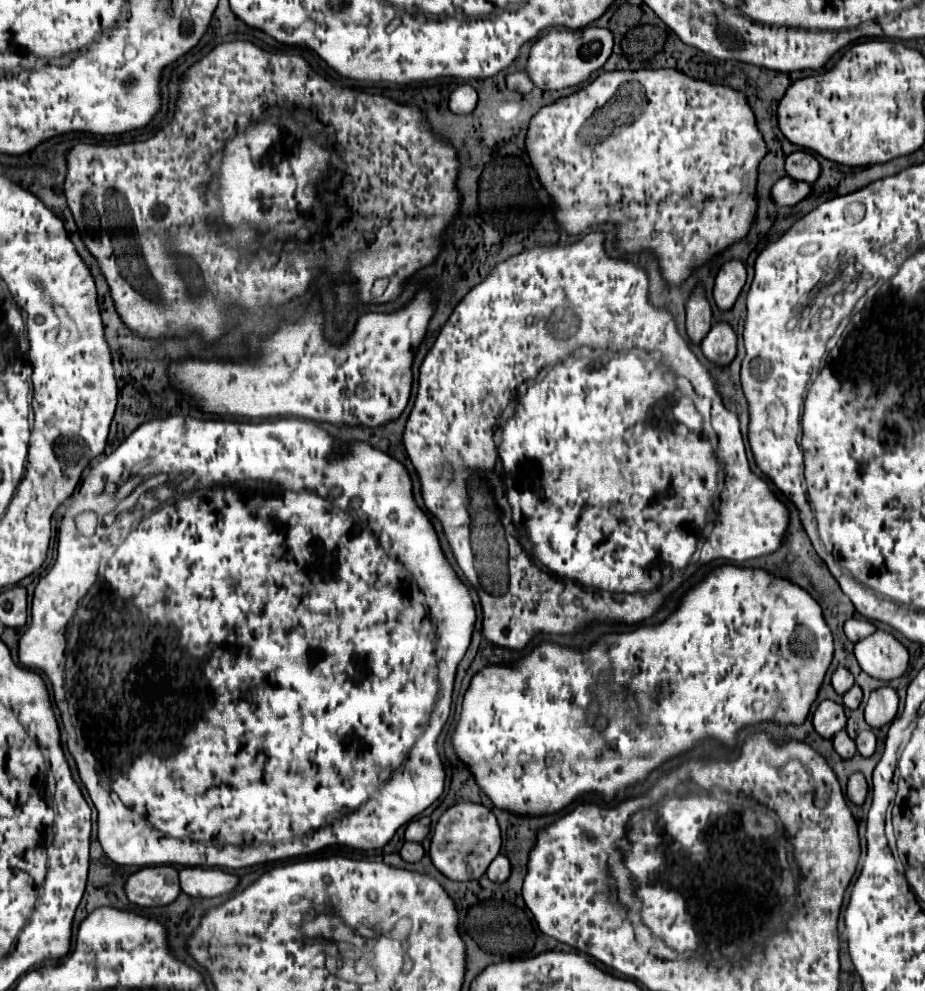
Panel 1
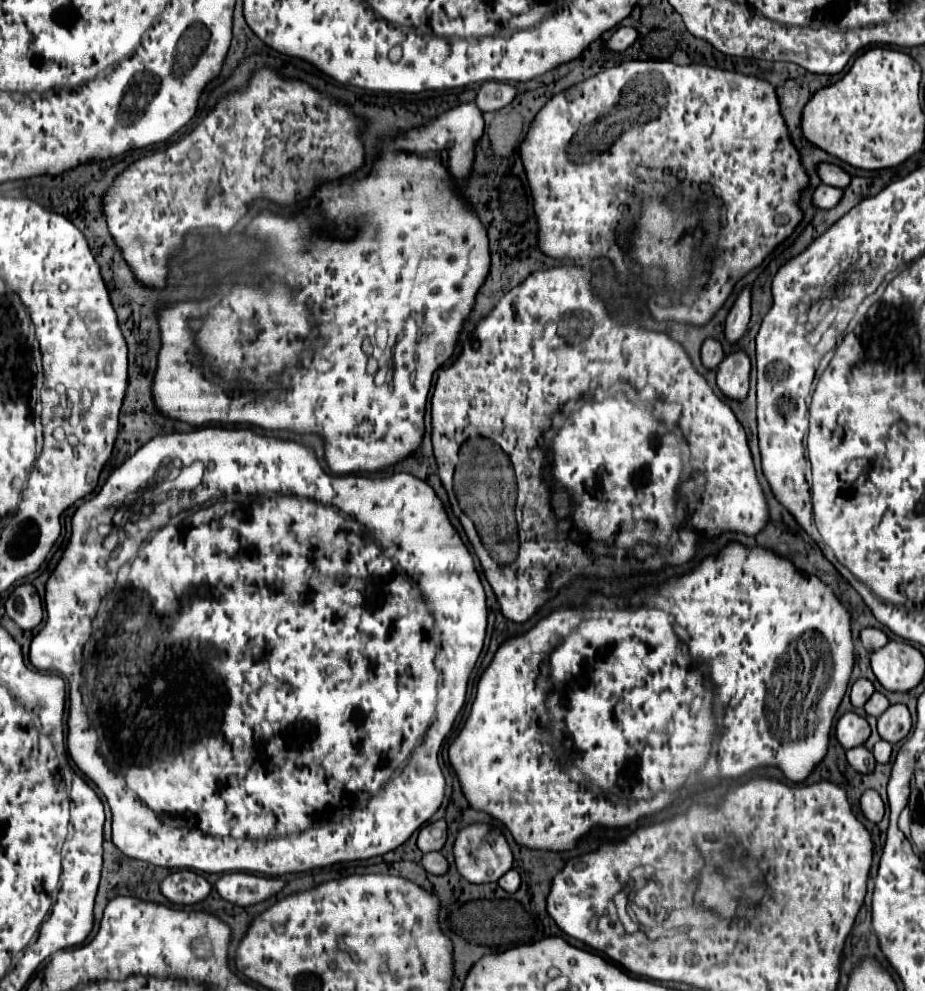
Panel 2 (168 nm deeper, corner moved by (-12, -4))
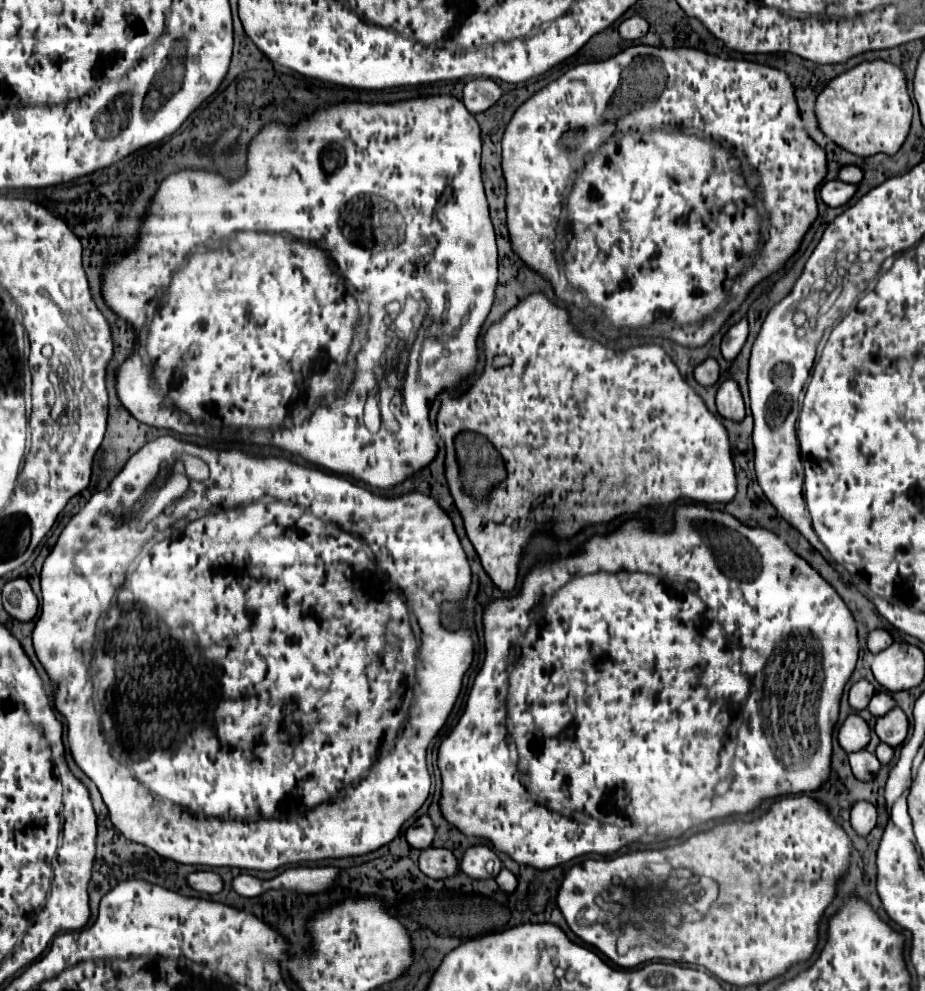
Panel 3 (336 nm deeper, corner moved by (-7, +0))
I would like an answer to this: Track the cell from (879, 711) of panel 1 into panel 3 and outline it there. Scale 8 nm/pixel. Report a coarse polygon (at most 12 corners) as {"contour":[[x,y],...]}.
{"contour":[[902,708],[876,718],[874,730],[882,742],[896,748],[908,734]]}

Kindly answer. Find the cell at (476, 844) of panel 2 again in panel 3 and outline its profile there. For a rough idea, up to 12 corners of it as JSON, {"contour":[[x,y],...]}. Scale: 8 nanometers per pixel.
{"contour":[[468,846],[460,868],[470,878],[498,876],[502,862],[490,846]]}

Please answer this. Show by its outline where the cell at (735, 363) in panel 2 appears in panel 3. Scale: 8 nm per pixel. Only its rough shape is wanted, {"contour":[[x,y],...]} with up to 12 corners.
{"contour":[[734,378],[716,392],[716,406],[724,418],[742,420],[744,400]]}

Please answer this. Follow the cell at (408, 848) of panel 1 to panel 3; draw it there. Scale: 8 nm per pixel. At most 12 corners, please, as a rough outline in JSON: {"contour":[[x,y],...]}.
{"contour":[[426,848],[420,870],[428,878],[448,878],[458,870],[446,848]]}

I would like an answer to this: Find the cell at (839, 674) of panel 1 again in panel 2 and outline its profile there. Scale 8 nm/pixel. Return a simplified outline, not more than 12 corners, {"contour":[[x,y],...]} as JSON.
{"contour":[[859,678],[851,688],[851,704],[863,708],[875,686]]}

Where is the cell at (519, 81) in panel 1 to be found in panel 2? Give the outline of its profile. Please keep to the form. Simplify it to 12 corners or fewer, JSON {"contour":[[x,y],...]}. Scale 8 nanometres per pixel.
{"contour":[[483,82],[475,96],[481,112],[507,106],[517,90],[505,82]]}

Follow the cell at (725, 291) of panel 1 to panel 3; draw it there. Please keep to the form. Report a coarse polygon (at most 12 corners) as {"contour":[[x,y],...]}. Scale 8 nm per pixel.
{"contour":[[746,318],[736,322],[722,338],[720,350],[734,360],[748,336]]}

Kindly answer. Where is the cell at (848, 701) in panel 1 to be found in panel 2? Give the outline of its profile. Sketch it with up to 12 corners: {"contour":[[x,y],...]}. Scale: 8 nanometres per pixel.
{"contour":[[881,692],[867,700],[865,712],[879,716],[891,706]]}

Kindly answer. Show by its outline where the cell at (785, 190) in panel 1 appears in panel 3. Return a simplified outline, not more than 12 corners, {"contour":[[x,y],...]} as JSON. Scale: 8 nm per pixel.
{"contour":[[830,180],[820,188],[826,206],[842,206],[856,192],[856,184]]}

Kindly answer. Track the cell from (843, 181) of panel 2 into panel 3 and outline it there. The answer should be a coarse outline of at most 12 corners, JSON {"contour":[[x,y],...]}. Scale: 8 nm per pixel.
{"contour":[[842,166],[838,178],[842,182],[858,184],[862,170],[858,166]]}

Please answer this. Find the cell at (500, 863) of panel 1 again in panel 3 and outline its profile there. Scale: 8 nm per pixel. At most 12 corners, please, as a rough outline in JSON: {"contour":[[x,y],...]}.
{"contour":[[506,868],[500,870],[496,882],[504,892],[516,888],[516,876]]}

